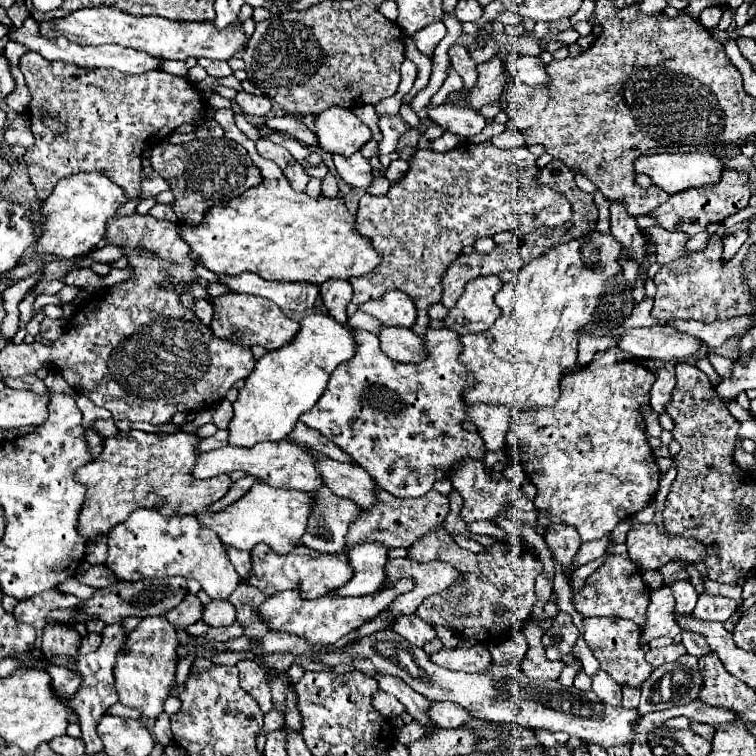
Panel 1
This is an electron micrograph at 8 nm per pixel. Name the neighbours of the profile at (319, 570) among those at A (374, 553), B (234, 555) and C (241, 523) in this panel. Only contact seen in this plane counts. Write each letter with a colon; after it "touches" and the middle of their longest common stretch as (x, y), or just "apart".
A: touches (351, 575)
B: touches (251, 565)
C: touches (274, 550)

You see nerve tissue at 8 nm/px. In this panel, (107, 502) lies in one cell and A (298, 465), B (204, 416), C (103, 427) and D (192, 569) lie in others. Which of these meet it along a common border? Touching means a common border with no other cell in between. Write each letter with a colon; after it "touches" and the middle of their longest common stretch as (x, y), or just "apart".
A: touches (201, 477)
B: touches (185, 431)
C: touches (112, 436)
D: touches (149, 508)

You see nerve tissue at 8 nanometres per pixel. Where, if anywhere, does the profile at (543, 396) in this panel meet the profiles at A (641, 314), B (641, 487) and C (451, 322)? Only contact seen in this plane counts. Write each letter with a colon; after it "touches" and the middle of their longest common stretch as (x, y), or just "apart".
A: touches (626, 318)
B: touches (547, 405)
C: touches (494, 320)

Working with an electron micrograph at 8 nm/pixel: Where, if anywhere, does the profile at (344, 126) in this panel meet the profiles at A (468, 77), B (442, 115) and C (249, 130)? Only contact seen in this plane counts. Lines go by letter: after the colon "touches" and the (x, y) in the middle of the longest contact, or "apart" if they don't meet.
A: apart
B: apart
C: apart

